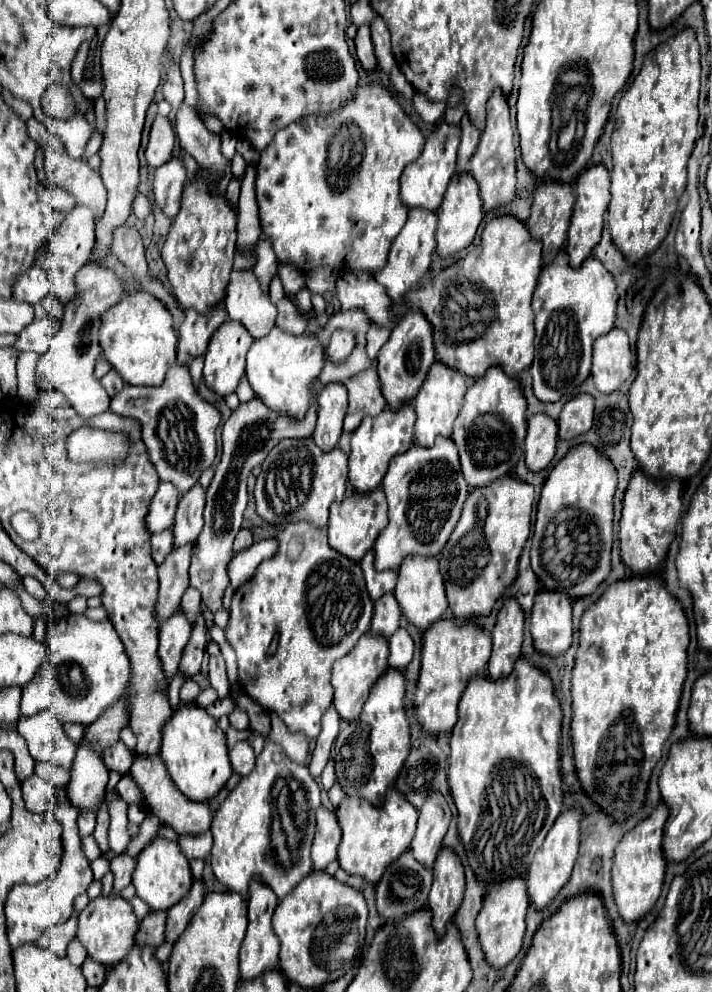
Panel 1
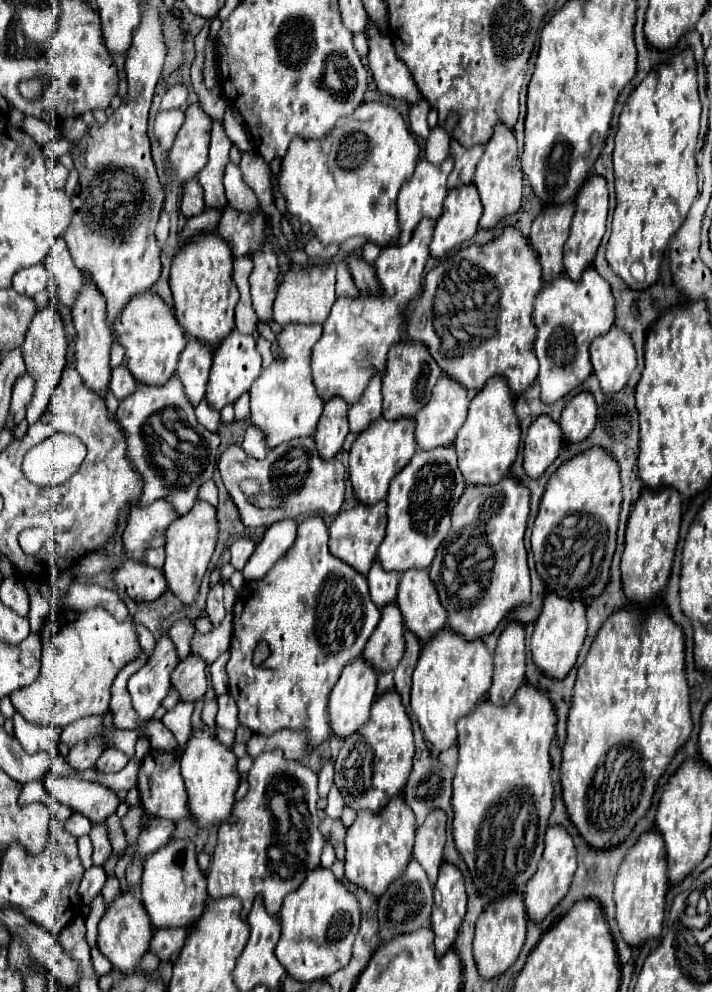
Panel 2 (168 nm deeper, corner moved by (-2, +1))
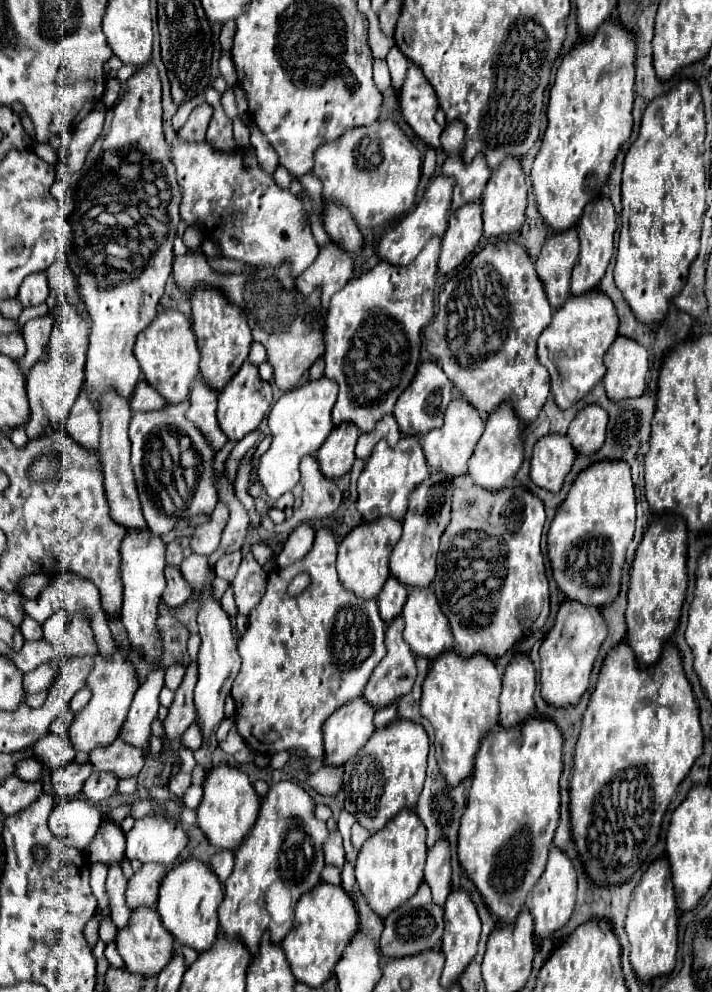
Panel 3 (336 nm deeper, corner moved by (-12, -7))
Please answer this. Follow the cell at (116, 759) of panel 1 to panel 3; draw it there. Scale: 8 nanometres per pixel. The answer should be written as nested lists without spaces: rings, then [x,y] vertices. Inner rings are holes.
[[[91,774],[87,778],[87,784],[83,786],[83,794],[93,800],[93,802],[101,802],[101,800],[107,800],[115,794],[117,790],[117,782],[119,778],[115,778],[113,774]]]

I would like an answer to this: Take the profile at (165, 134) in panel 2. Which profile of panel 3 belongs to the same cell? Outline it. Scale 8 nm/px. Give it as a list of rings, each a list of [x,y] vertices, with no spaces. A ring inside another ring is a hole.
[[[207,102],[195,106],[185,126],[179,130],[179,136],[185,140],[203,140],[207,126],[211,122],[211,116],[213,116],[213,108]]]

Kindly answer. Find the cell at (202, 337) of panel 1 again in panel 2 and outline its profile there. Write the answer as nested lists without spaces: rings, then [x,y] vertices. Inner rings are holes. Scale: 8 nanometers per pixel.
[[[189,338],[185,350],[179,356],[177,376],[185,386],[185,394],[193,406],[197,406],[205,398],[205,384],[209,378],[213,350],[207,342],[197,338]]]

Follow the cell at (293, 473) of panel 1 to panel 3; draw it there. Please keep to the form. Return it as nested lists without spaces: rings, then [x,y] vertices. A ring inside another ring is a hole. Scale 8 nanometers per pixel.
[[[313,456],[301,460],[301,486],[303,486],[303,504],[293,512],[283,524],[273,524],[271,518],[263,518],[263,528],[269,532],[291,532],[301,522],[313,518],[325,518],[337,512],[341,504],[341,492],[335,480],[329,480],[321,474],[319,464]]]

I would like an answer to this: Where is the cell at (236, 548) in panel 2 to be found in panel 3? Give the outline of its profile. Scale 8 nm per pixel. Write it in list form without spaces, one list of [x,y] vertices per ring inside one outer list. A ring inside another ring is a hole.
[[[253,554],[243,556],[239,572],[233,580],[233,592],[235,592],[235,606],[239,614],[249,614],[259,600],[263,598],[263,590],[267,584],[267,574],[261,570]]]

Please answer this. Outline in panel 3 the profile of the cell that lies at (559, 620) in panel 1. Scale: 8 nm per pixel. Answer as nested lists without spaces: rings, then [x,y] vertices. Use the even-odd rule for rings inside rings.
[[[565,602],[559,608],[555,626],[541,644],[541,698],[557,708],[575,706],[589,688],[589,674],[595,666],[597,652],[609,630],[599,608],[581,606],[579,602]]]

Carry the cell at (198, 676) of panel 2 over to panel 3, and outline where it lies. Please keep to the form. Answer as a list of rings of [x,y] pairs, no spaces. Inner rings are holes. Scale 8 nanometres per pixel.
[[[189,664],[183,684],[175,692],[175,700],[169,706],[169,714],[163,722],[163,730],[167,740],[177,740],[193,722],[195,722],[195,706],[193,706],[193,688],[197,684],[197,664]]]

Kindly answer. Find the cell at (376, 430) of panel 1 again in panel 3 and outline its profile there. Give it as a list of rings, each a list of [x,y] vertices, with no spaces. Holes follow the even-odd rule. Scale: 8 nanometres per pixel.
[[[403,436],[395,446],[389,446],[387,440],[381,440],[371,458],[365,464],[365,470],[361,472],[357,480],[357,510],[363,516],[365,522],[373,522],[381,516],[395,516],[397,520],[403,518],[407,512],[409,492],[415,490],[417,484],[421,484],[429,476],[429,466],[425,460],[425,454],[421,450],[421,438],[419,436]]]

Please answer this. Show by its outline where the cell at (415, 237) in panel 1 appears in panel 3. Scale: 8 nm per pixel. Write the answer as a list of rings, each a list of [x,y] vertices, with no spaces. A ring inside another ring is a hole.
[[[431,238],[423,252],[405,268],[391,264],[377,264],[367,274],[347,282],[343,290],[333,294],[327,308],[327,350],[325,376],[335,380],[339,386],[339,396],[333,406],[333,424],[355,424],[361,432],[375,428],[385,414],[393,414],[393,406],[403,390],[411,384],[419,368],[421,350],[421,328],[433,318],[435,302],[433,290],[437,280],[437,260],[441,250],[441,238]]]

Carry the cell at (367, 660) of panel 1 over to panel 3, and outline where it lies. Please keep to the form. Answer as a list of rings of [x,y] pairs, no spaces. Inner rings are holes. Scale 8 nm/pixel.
[[[355,698],[335,710],[323,724],[325,764],[343,766],[373,734],[375,708],[365,698]]]

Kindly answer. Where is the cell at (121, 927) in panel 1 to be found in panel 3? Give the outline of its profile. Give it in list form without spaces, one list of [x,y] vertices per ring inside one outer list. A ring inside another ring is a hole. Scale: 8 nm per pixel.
[[[137,908],[127,926],[123,930],[119,930],[117,934],[117,950],[125,960],[125,968],[133,974],[141,974],[141,976],[157,976],[159,970],[163,970],[163,966],[167,966],[167,962],[173,958],[175,952],[175,938],[167,932],[167,928],[163,926],[157,910],[153,908]]]

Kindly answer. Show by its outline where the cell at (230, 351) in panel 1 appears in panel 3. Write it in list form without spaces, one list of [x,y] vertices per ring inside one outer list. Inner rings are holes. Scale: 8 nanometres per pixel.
[[[245,362],[231,382],[217,394],[217,422],[229,442],[239,442],[247,434],[255,432],[271,408],[271,384],[259,378],[257,366]]]

